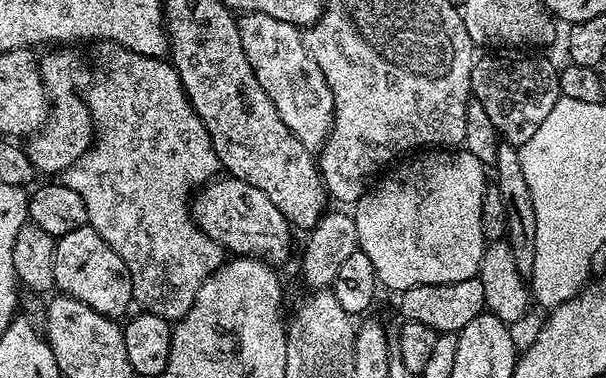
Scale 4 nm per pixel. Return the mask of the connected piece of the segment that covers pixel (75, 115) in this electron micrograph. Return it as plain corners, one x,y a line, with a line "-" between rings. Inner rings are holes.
49,49
44,62
57,63
57,99
55,95
55,113
50,114
45,126
40,131
30,134
24,144
27,157
35,165
42,176
57,177
67,170
88,147
92,147
95,138
93,134
93,118
89,106
85,104
82,92
77,92
77,86
85,79
85,63
76,55
73,49

